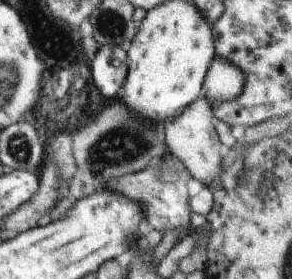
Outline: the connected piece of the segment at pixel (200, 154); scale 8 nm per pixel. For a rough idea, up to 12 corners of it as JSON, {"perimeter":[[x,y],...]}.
{"perimeter":[[203,96],[163,123],[167,151],[203,187],[221,182],[221,142]]}

